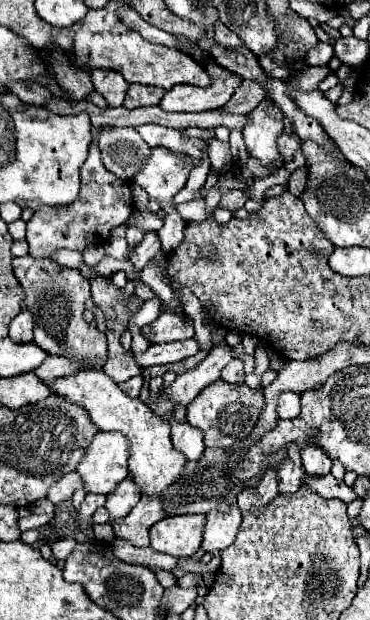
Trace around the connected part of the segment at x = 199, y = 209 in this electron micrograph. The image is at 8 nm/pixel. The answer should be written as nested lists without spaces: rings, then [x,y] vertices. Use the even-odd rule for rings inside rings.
[[[194,199],[194,201],[188,201],[188,203],[176,205],[174,209],[180,213],[180,217],[184,217],[186,223],[204,221],[204,219],[212,219],[214,217],[214,211],[206,207],[204,199]]]

